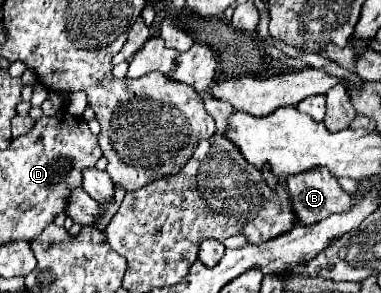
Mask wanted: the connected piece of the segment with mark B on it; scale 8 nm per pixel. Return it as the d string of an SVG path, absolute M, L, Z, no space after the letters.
M327 169L287 177L293 211L303 225L313 225L333 213L347 213L353 199L341 189L337 179Z

